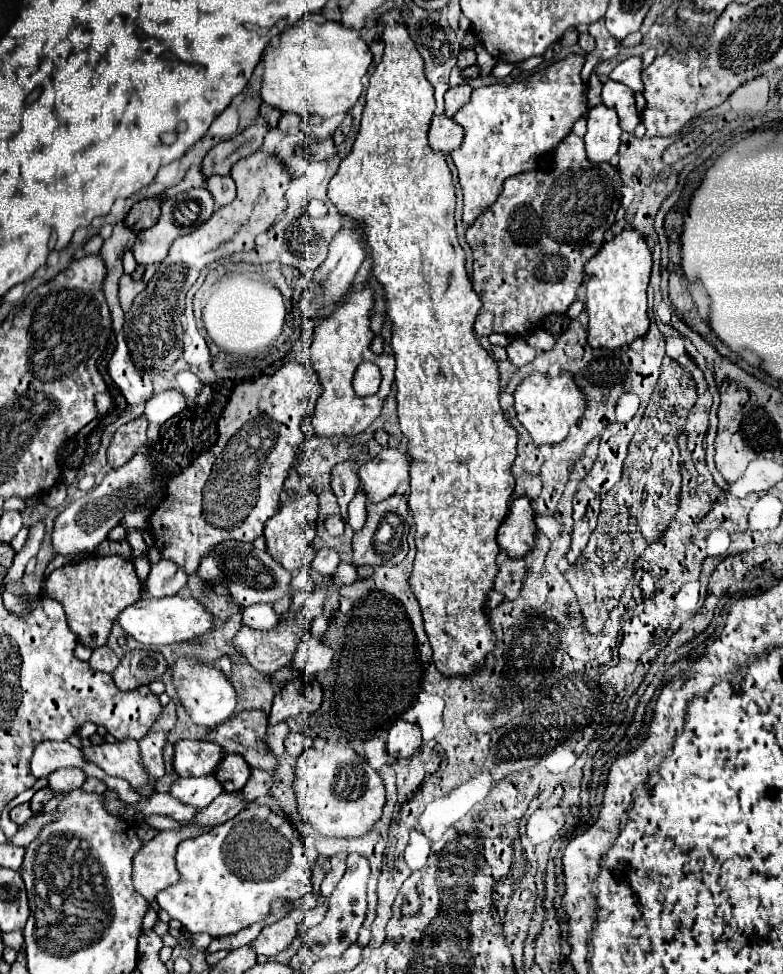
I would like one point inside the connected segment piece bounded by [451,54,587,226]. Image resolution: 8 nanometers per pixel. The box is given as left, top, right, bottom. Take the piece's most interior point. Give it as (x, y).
(507, 128)

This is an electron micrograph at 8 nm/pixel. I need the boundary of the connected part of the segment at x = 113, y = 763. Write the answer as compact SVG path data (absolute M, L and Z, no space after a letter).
M135 740L83 746L81 754L87 762L93 762L109 776L125 778L133 786L133 790L149 784L149 778L145 776L143 766L141 766L139 744Z

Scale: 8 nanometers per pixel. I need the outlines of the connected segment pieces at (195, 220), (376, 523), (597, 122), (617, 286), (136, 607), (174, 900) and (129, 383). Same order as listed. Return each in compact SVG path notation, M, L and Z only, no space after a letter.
M205 186L187 190L187 192L183 192L183 194L177 194L177 196L169 198L169 200L165 200L165 202L161 204L161 216L159 216L157 224L137 234L135 246L131 248L135 260L137 260L139 264L143 264L143 266L159 264L159 262L167 256L167 252L169 252L173 240L177 240L177 238L181 238L181 236L187 236L187 234L191 234L193 230L197 230L201 224L205 224L205 222L211 218L213 210L215 210L215 206L213 206L213 196L211 196L211 192L209 192Z
M389 496L377 506L367 504L367 520L359 534L353 536L353 566L395 566L407 556L407 532L411 526L411 514L407 510L405 496Z
M605 104L595 106L589 112L587 134L583 136L589 162L593 162L593 164L609 162L619 150L621 132L623 130L617 122L617 114L613 110L609 110Z
M623 230L585 264L587 300L585 310L589 316L587 342L593 348L621 348L641 338L649 330L647 316L647 284L651 276L651 250L637 230Z
M169 596L161 600L141 598L139 602L127 606L123 614L119 614L119 624L123 626L127 636L133 636L141 644L175 644L175 642L189 642L201 638L203 634L215 628L215 616L195 598L181 598Z
M257 802L243 808L233 820L215 826L197 838L183 840L177 846L175 862L181 878L175 884L175 890L161 890L157 894L157 902L171 918L179 920L183 928L193 934L207 932L213 938L237 934L239 930L265 920L273 900L297 900L311 892L311 866L305 856L303 842L295 836L293 826L285 816L279 816L269 806Z
M117 334L115 338L115 352L109 360L109 374L113 382L119 386L123 396L127 398L129 406L137 406L153 396L153 380L151 374L145 370L139 370L129 356L129 348L125 344L125 338Z

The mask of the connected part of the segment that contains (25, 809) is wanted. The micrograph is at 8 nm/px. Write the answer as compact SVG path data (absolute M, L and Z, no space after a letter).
M25 802L25 804L19 804L19 806L15 806L11 812L9 812L9 818L15 822L15 824L25 824L29 818L33 816L33 812L31 812L31 808L29 808L29 802Z

